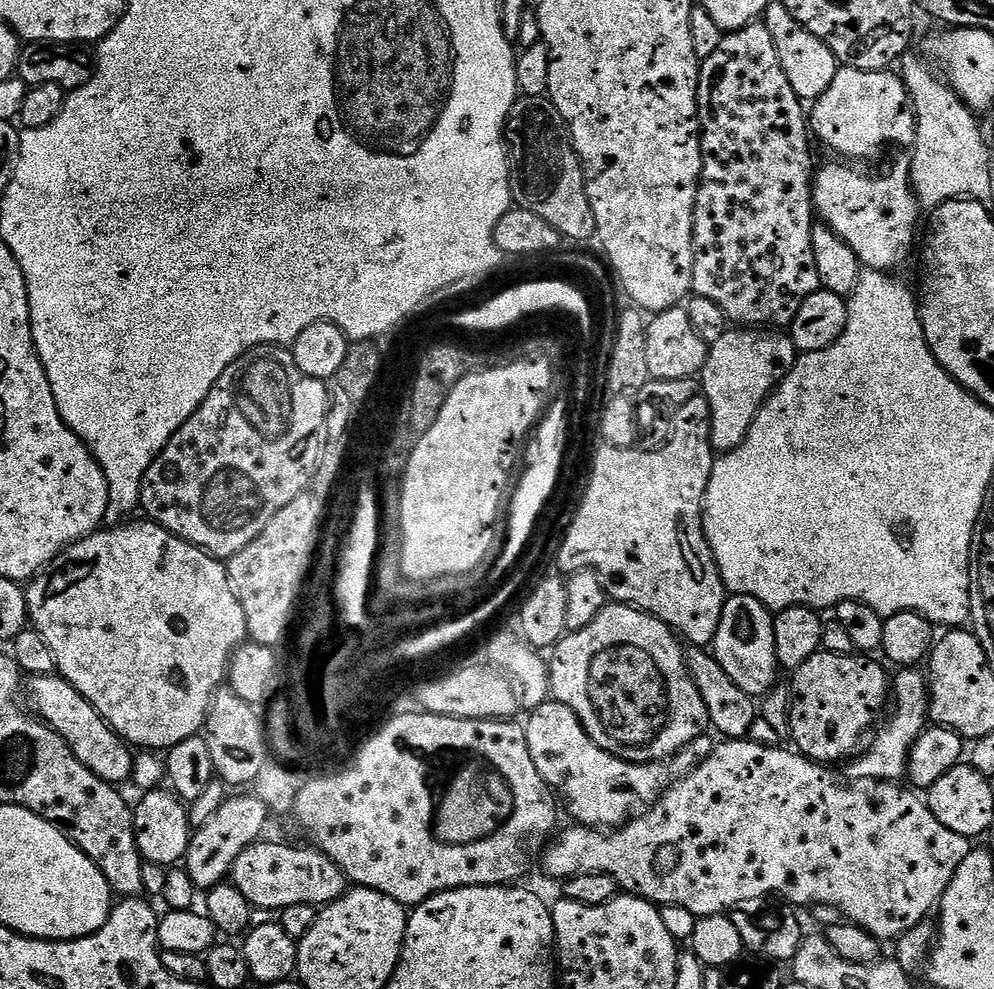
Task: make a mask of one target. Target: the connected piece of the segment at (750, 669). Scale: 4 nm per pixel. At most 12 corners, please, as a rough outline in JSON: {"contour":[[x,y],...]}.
{"contour":[[729,595],[712,654],[746,694],[778,682],[775,617]]}

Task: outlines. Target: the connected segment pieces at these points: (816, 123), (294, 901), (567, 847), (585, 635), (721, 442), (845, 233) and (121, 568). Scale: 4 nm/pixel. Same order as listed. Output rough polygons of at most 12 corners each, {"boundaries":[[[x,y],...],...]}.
{"boundaries":[[[837,67],[811,135],[848,162],[915,145],[892,70]],[[244,848],[230,883],[253,909],[327,906],[349,891],[319,848]],[[717,743],[543,849],[657,906],[836,908],[881,942],[973,841],[896,782]],[[609,602],[551,649],[551,699],[652,764],[710,728],[677,633]],[[729,330],[702,373],[712,446],[733,452],[797,359],[780,330]],[[909,165],[814,176],[819,219],[865,269],[902,267],[922,213]],[[147,518],[27,585],[121,739],[207,725],[249,639],[227,567]]]}

